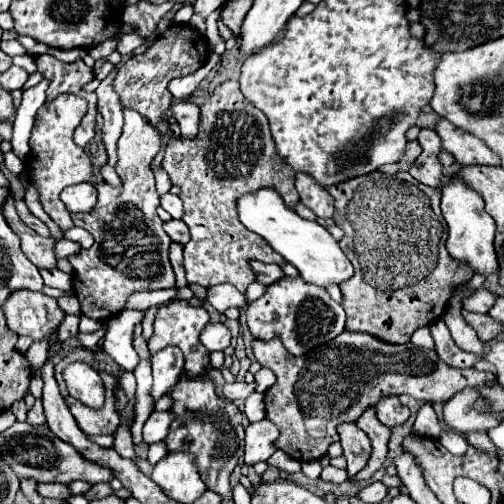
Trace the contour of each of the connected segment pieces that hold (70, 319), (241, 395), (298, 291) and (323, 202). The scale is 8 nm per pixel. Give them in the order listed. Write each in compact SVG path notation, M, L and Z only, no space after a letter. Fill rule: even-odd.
M66 315L66 319L64 319L62 325L60 325L60 339L62 339L62 341L78 335L78 321L80 321L80 317L76 317L76 315Z
M226 383L222 387L222 395L228 399L228 401L244 401L250 393L254 391L254 383Z
M284 277L278 283L270 285L266 295L262 295L260 299L248 305L246 315L248 315L246 323L254 339L270 341L278 337L288 349L288 353L296 357L306 355L312 349L324 345L326 341L332 341L334 337L338 337L344 331L344 321L346 321L346 313L342 305L338 305L328 295L326 289L310 285L302 281L300 277L296 279Z
M298 173L296 175L296 191L300 195L300 201L312 209L316 213L318 219L328 219L334 213L334 201L328 195L328 191L320 185L316 185L316 181L312 177L308 177L306 173Z

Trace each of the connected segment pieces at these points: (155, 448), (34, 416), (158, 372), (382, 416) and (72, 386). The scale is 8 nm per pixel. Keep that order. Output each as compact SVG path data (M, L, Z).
M158 441L156 445L150 445L150 451L148 451L148 461L156 465L162 457L166 457L166 453L168 453L166 443L164 443L164 441Z
M36 401L34 403L34 407L28 411L28 419L26 421L32 423L32 425L46 423L46 417L44 417L44 411L42 411L42 401Z
M166 347L158 355L152 357L154 383L152 383L150 395L152 395L154 403L174 389L174 385L180 379L182 367L184 367L184 357L178 347Z
M398 397L382 399L374 409L376 409L376 417L378 417L378 419L380 419L380 423L384 423L386 427L402 425L402 423L410 417L408 407L404 407L404 405L400 403L400 399L398 399Z
M72 363L64 369L64 379L68 383L68 391L74 399L82 401L92 409L100 409L104 405L104 383L98 371L94 371L86 363Z

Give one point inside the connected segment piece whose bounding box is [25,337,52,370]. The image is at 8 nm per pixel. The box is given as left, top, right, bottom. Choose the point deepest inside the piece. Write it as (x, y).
(36, 355)

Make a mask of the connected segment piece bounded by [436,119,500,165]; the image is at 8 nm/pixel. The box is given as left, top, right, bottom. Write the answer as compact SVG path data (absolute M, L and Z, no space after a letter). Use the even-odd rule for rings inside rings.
M440 119L436 133L446 151L450 151L460 165L500 165L498 153L488 149L476 135L454 127L450 121Z

